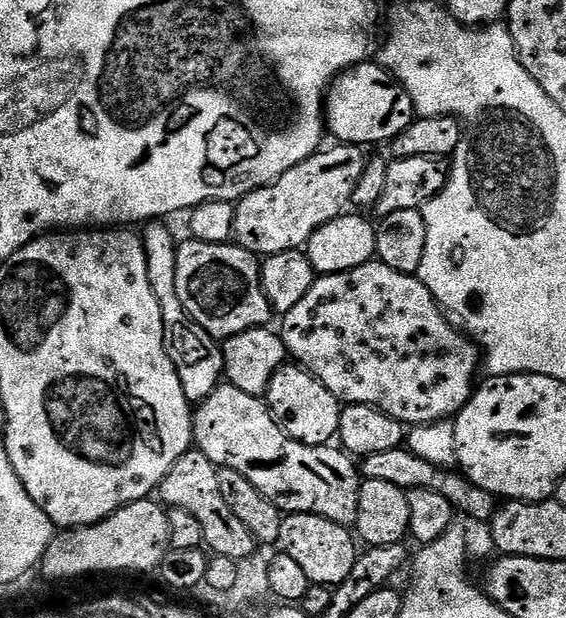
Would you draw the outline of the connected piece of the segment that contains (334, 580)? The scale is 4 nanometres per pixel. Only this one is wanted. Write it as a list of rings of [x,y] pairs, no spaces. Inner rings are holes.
[[[285,514],[281,519],[279,546],[284,554],[303,567],[307,580],[315,586],[342,586],[347,576],[351,576],[351,568],[355,568],[359,557],[359,542],[354,531],[318,514]]]

